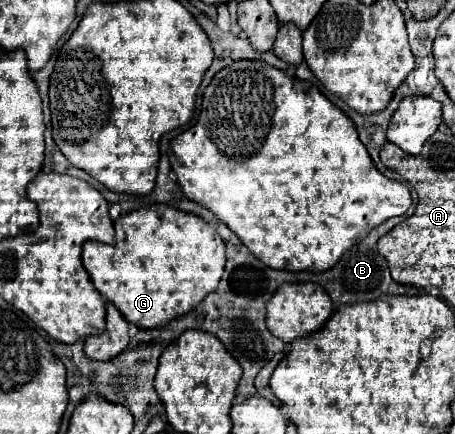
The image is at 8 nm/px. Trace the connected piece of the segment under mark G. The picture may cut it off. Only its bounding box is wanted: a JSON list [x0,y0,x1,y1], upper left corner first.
[83,204,225,330]

